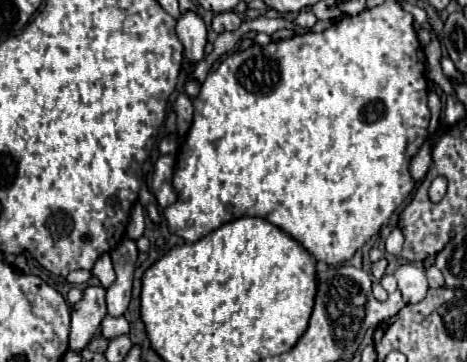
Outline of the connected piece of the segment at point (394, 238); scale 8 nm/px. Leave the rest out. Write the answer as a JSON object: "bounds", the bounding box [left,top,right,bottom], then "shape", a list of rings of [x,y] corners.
{"bounds":[385,228,403,256],"shape":[[[393,228],[393,232],[385,240],[385,248],[393,256],[399,256],[401,254],[401,248],[403,248],[403,232],[399,228]]]}

